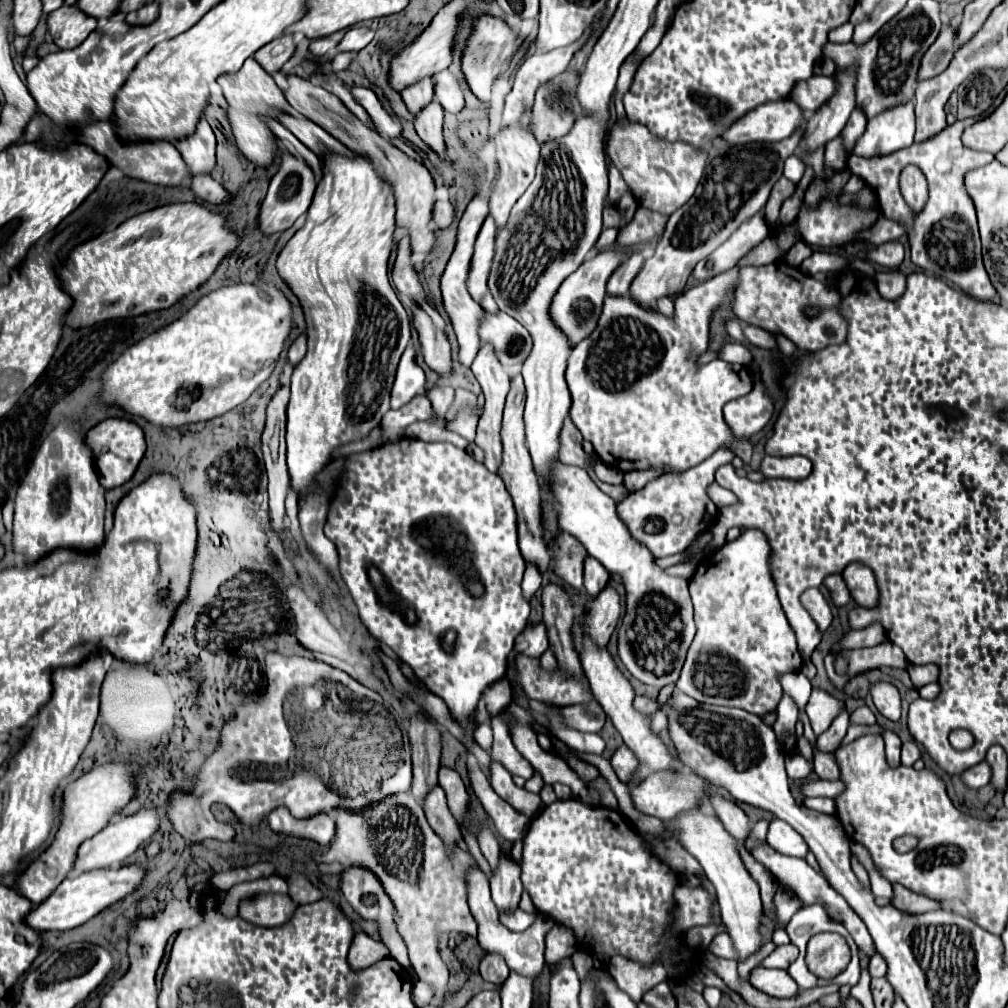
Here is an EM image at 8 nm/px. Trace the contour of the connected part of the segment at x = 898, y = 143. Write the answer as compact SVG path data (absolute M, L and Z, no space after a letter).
M914 102L898 104L898 108L888 108L868 120L862 140L854 144L856 156L878 156L892 154L914 142Z

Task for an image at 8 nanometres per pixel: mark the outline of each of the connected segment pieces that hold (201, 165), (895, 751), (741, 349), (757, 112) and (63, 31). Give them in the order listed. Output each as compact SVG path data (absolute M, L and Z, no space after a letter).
M206 118L200 120L196 134L176 142L176 148L180 150L192 172L212 174L212 170L216 168L216 138Z
M884 732L884 742L886 742L886 760L892 768L900 766L900 738L894 732Z
M724 344L718 352L718 358L726 360L730 364L748 364L750 356L752 354L744 344Z
M792 100L766 102L754 108L754 112L746 112L742 120L736 120L722 134L722 140L728 144L778 142L788 138L804 122L804 112Z
M64 4L62 8L48 14L48 30L54 38L54 44L62 50L72 50L80 46L90 32L98 26L98 20L84 14L78 6Z

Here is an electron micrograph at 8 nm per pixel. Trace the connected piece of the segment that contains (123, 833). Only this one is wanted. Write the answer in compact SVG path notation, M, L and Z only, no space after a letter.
M142 808L134 816L128 816L128 818L122 818L120 822L108 824L102 832L94 834L92 838L88 838L86 842L80 844L78 860L74 860L72 872L82 874L82 872L88 872L94 868L108 868L108 866L122 862L124 858L134 854L136 848L140 848L152 840L152 836L158 832L158 824L160 824L160 818L158 818L156 810L150 810L150 808Z

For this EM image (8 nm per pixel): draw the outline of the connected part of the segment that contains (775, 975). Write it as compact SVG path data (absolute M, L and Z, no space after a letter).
M756 966L750 972L750 984L760 990L766 992L774 998L792 998L798 994L798 984L794 984L792 976L786 970L768 970L762 966Z

